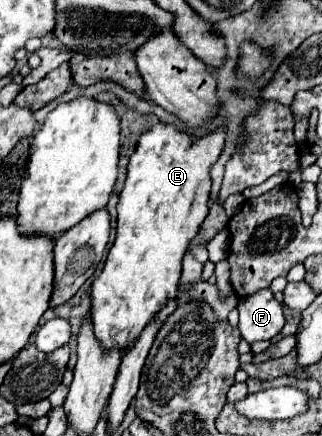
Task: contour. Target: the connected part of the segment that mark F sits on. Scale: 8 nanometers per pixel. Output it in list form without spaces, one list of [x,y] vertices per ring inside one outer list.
[[[270,290],[254,292],[252,296],[240,298],[238,310],[240,336],[250,344],[258,340],[272,340],[284,326],[282,304]]]

